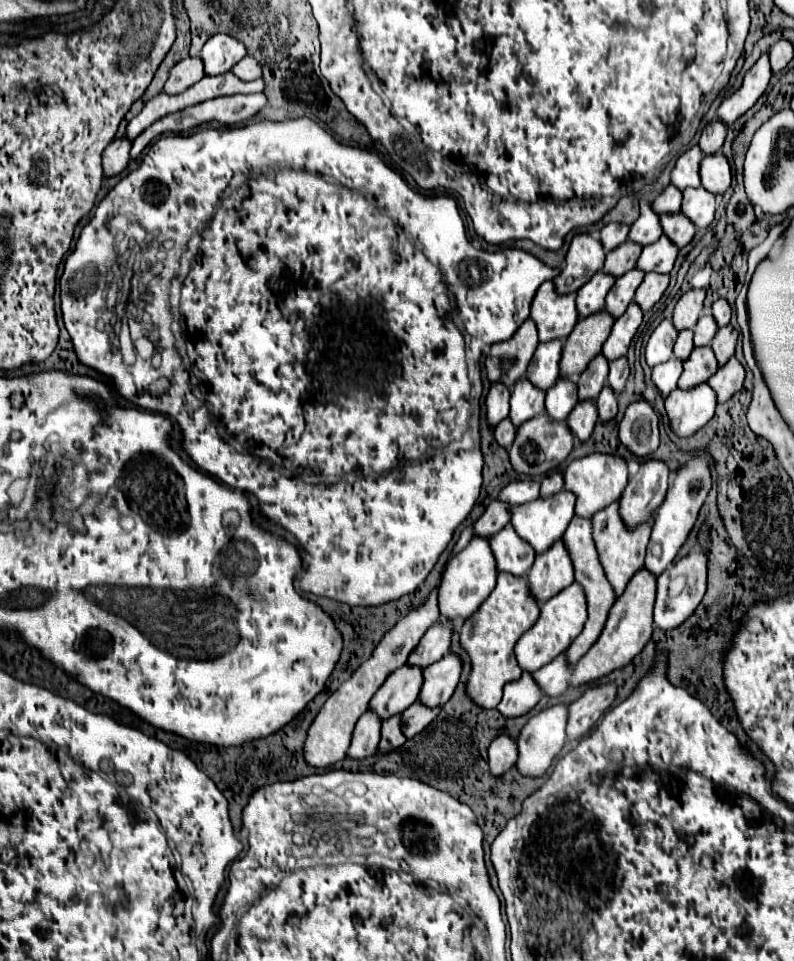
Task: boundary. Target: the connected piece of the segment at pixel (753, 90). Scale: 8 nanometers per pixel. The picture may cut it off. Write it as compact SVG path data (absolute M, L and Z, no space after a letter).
M761 55L759 61L747 71L741 87L727 99L721 103L721 107L717 109L717 119L725 125L735 123L743 113L747 113L757 99L765 93L767 85L771 79L771 71L769 71L769 55Z

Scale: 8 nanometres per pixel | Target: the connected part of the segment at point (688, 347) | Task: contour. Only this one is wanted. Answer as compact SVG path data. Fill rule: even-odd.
M683 331L683 333L679 333L679 337L677 337L677 341L675 341L675 351L673 351L673 355L675 355L677 359L681 359L681 361L687 361L687 357L691 355L691 351L693 351L693 331Z

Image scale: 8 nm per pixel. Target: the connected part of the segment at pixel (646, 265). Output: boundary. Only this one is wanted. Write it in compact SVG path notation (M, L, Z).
M661 237L659 241L655 241L655 245L647 245L637 261L637 269L643 273L669 273L673 269L675 257L677 257L675 245L671 245L671 241L667 241L665 237Z

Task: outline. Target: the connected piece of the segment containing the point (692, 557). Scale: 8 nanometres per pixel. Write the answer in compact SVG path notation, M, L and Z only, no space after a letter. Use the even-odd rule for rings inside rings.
M691 551L685 559L669 565L663 575L657 579L657 599L655 599L655 613L653 625L663 631L677 629L685 619L693 615L697 605L705 595L707 583L707 557L703 551Z

